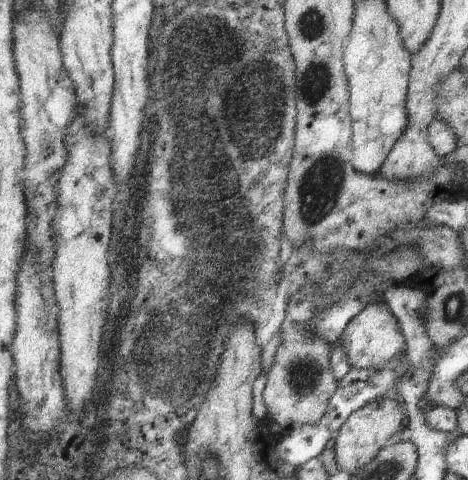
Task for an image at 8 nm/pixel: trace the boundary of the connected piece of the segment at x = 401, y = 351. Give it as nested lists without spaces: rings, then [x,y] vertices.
[[[383,301],[369,303],[360,315],[352,319],[343,333],[342,340],[333,344],[333,346],[337,345],[343,345],[347,349],[353,367],[370,369],[371,371],[379,371],[391,361],[403,359],[404,356],[407,356],[406,350],[408,348],[399,319],[387,302]]]

